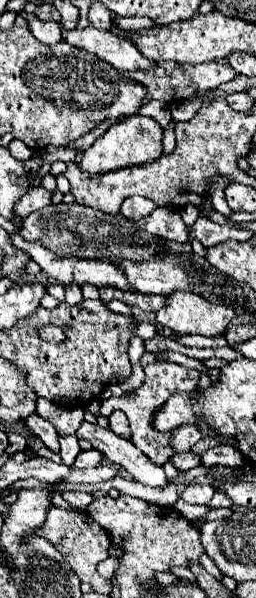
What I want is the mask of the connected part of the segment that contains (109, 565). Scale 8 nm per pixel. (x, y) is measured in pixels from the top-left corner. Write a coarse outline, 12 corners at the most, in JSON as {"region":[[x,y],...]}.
{"region":[[109,557],[99,563],[97,571],[101,576],[112,579],[118,559]]}

